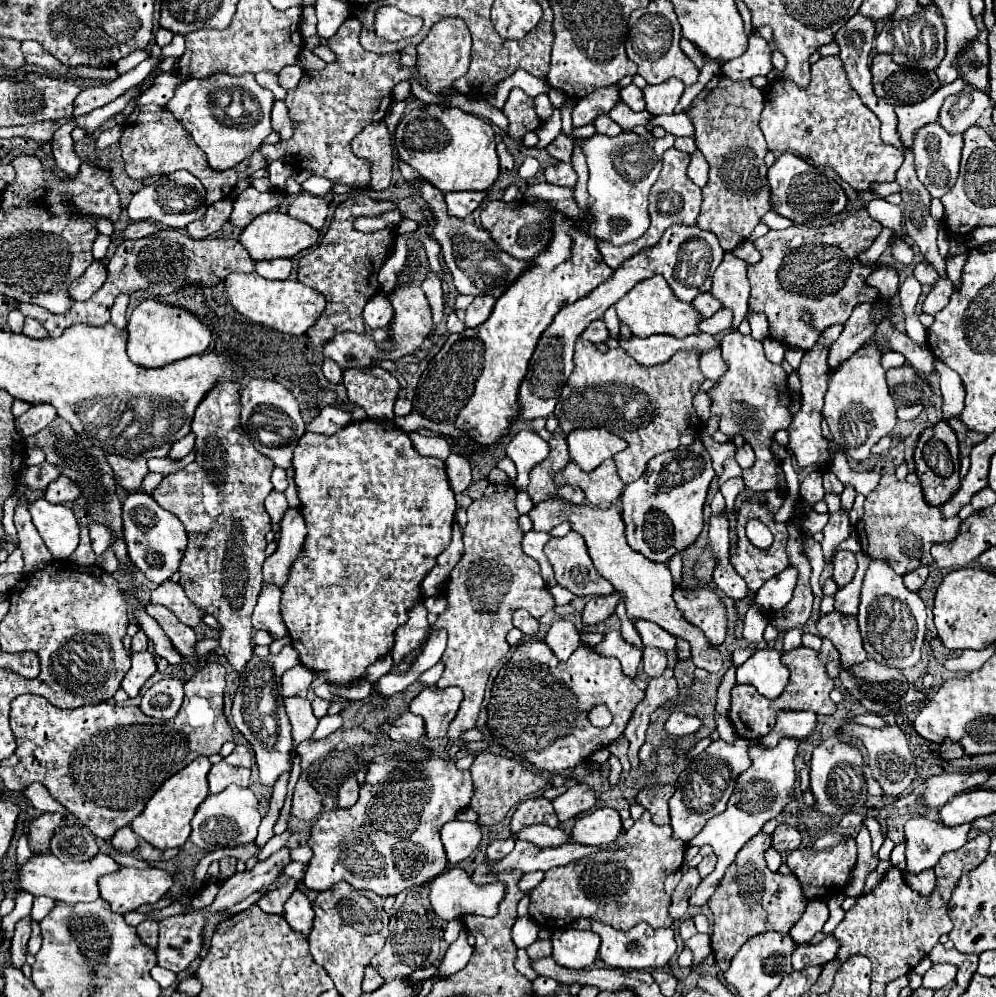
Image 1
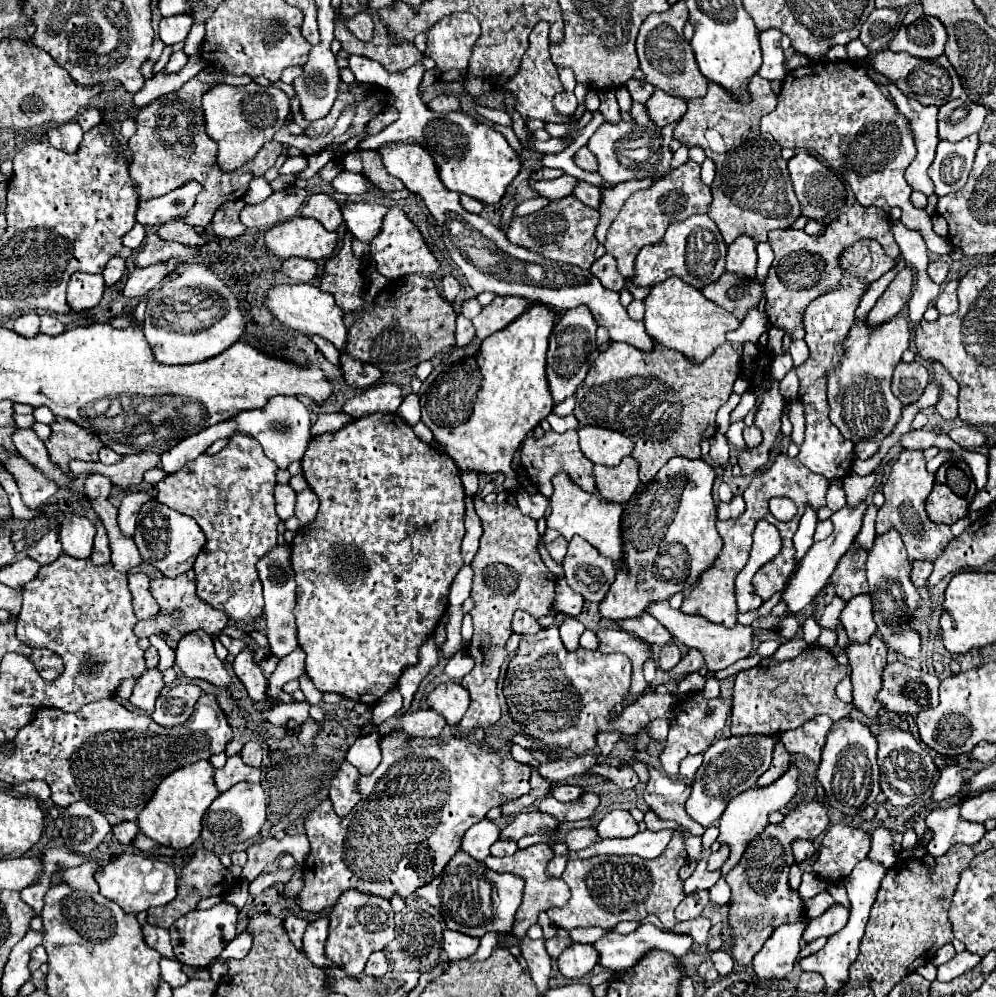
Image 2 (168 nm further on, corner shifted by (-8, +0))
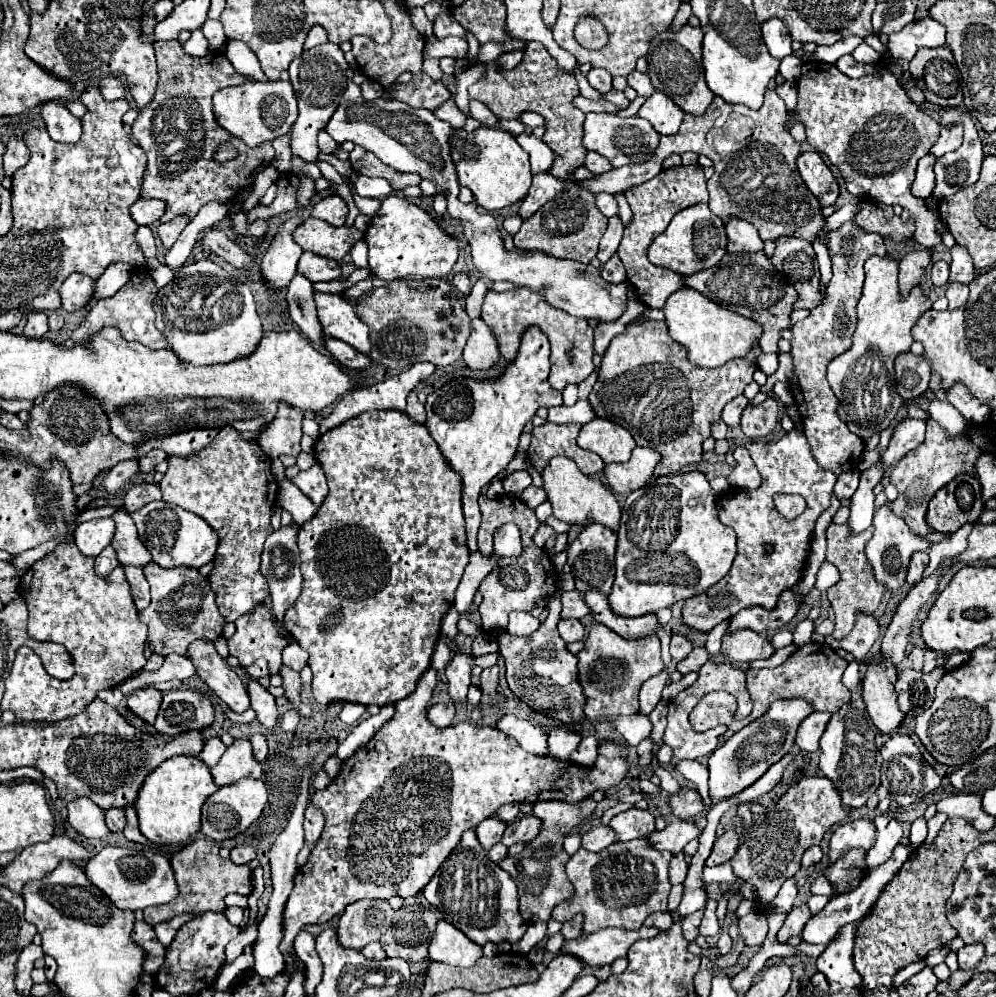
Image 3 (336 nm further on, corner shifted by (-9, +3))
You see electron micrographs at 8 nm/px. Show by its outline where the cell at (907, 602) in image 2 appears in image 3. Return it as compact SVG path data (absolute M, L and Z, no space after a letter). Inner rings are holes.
M885 503L883 507L879 507L879 509L875 511L873 527L875 527L875 531L873 531L873 537L869 539L869 543L867 543L867 547L865 547L865 553L867 553L873 569L875 569L877 581L881 581L891 593L895 593L895 591L905 583L907 565L909 565L909 559L911 559L911 555L913 555L915 551L927 551L935 542L938 543L951 537L951 534L931 532L923 539L919 533L911 531L911 529L907 527L907 523L905 523L899 515L895 515L895 513L891 511L889 503Z

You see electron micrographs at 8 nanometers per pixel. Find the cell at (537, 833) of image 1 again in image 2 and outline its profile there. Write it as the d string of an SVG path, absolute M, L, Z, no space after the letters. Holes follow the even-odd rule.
M572 828L572 830L566 830L562 834L564 834L564 844L570 850L588 848L592 842L598 840L598 834L594 828Z

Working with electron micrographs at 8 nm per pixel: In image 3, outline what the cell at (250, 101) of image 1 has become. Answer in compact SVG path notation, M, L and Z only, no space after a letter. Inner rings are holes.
M249 81L245 85L237 87L225 87L213 95L213 111L217 117L217 123L239 137L245 145L257 147L259 143L273 141L275 137L287 135L289 127L297 119L297 99L293 93L291 83L261 83L261 81Z

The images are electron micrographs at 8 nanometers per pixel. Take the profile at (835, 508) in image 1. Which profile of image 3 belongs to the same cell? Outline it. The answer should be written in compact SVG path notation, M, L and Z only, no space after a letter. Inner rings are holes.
M911 417L897 423L891 443L881 457L883 469L897 463L907 451L919 447L919 443L925 439L925 423L927 423L925 419L911 419Z

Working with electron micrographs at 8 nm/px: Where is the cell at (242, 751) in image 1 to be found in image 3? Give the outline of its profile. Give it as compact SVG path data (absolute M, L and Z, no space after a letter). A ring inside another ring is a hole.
M257 733L251 737L251 743L253 743L253 755L257 761L265 761L267 757L267 741L265 741L265 735L263 733Z

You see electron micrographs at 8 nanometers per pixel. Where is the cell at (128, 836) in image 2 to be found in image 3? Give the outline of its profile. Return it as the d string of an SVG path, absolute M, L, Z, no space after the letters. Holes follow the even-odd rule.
M117 807L107 809L105 811L105 823L107 823L109 831L121 833L123 827L125 827L125 813L123 813L123 809L117 809Z

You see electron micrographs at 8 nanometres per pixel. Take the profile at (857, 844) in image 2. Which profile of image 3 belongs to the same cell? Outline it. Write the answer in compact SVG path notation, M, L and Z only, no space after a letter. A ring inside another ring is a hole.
M859 819L859 821L845 823L845 825L837 827L837 831L831 837L829 861L841 857L845 851L849 851L849 847L871 849L873 845L875 845L875 825L873 825L873 821Z

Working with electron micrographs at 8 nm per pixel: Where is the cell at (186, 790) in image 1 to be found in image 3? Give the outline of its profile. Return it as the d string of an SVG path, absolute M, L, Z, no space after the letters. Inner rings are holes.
M171 757L149 773L139 789L137 801L133 803L141 833L157 845L163 843L185 843L201 827L201 805L219 787L211 779L209 767L199 757Z

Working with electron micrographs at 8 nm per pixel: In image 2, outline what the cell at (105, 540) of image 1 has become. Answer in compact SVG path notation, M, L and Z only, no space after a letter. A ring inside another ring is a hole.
M132 492L132 494L124 496L124 500L120 502L120 508L118 508L118 528L122 530L124 536L132 536L134 534L138 510L148 500L150 500L148 492Z

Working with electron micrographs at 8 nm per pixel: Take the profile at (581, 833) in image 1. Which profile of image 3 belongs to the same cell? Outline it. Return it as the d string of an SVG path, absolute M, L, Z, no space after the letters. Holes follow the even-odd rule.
M631 807L619 815L615 815L609 823L613 831L617 831L619 841L631 841L637 837L647 837L655 831L655 817L649 811L641 811Z

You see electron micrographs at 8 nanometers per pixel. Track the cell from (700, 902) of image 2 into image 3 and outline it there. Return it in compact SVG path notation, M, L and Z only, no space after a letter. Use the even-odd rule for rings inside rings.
M701 911L681 919L681 925L683 925L683 935L687 941L695 941L697 935L699 935L699 923L701 923Z

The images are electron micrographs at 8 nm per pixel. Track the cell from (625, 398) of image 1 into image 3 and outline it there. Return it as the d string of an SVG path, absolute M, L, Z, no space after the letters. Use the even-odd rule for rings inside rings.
M635 321L629 325L629 329L621 335L617 335L609 349L603 355L601 371L597 377L597 383L593 385L593 391L589 395L589 401L597 413L597 417L613 419L617 425L625 427L637 441L639 447L653 447L661 453L661 463L657 465L655 477L677 473L681 467L687 467L691 463L701 461L701 443L711 435L709 427L713 421L721 419L721 409L725 403L729 403L733 397L741 395L745 385L753 381L753 371L757 365L753 359L735 359L733 363L727 363L725 367L717 369L701 369L693 365L687 359L687 349L679 343L675 343L667 333L665 321Z

